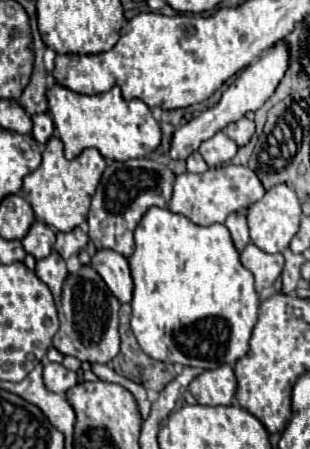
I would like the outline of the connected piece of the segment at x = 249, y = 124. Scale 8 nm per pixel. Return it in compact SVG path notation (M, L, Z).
M243 117L243 119L235 121L235 123L229 123L223 131L225 131L237 145L245 145L245 143L253 137L253 133L255 133L255 123L253 123L251 119Z

